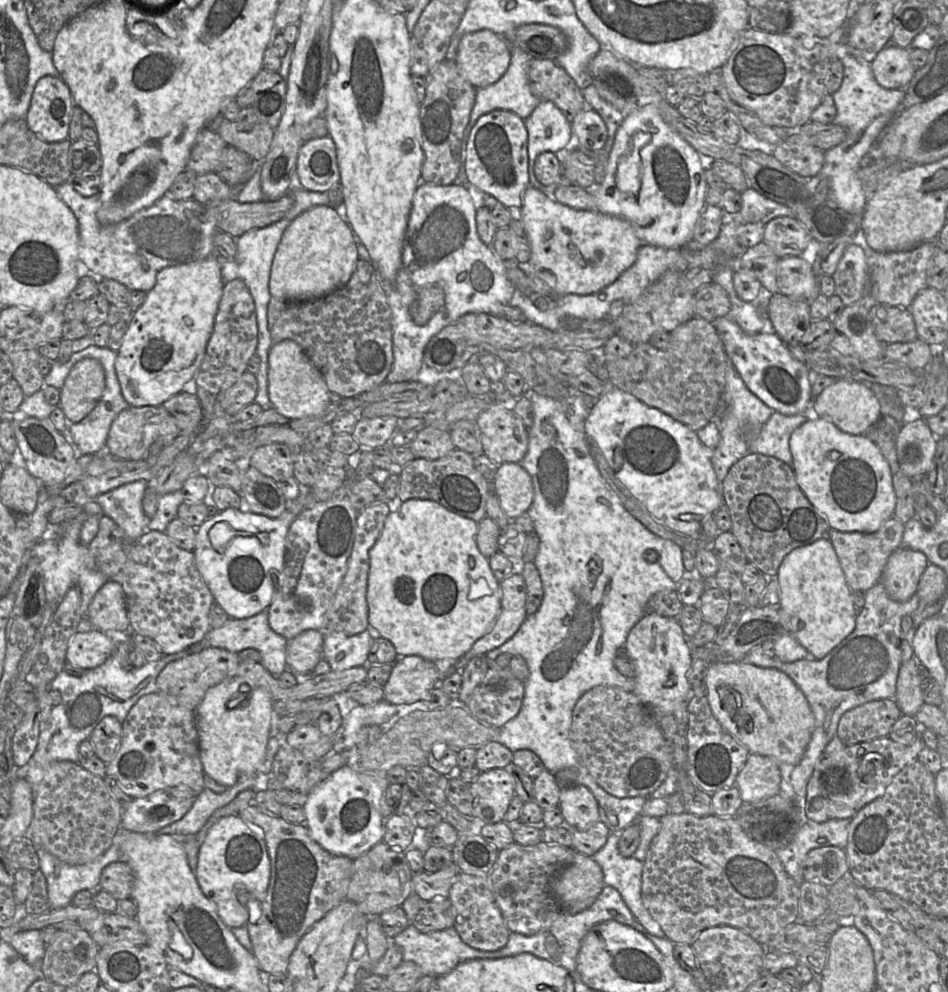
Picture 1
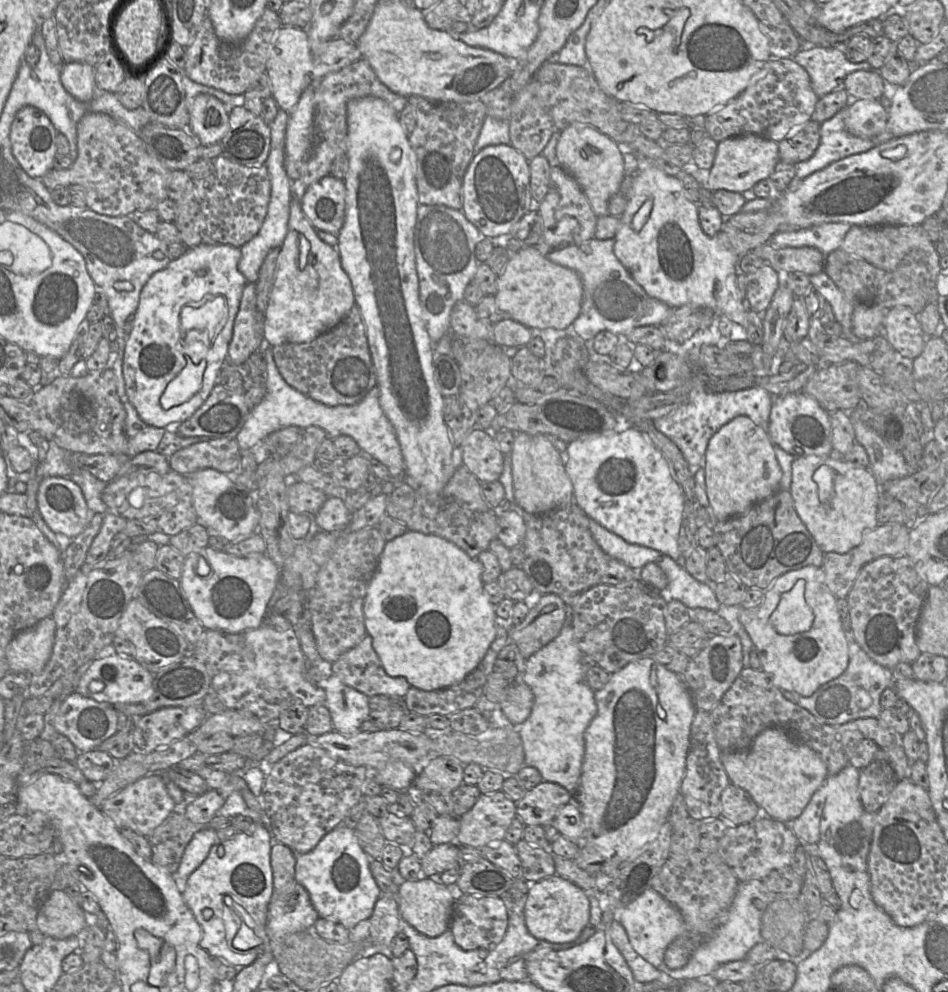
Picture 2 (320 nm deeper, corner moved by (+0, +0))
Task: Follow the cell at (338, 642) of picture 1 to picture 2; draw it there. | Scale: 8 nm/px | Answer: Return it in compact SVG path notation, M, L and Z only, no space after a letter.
M333 673L323 682L316 682L316 685L326 692L324 705L330 711L333 730L343 735L358 734L370 712L369 697L344 684Z

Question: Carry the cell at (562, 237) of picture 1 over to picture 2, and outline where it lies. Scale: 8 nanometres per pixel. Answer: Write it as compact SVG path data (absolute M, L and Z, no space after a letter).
M529 246L510 254L505 271L497 279L495 301L500 310L527 327L564 330L579 316L582 296L576 271L551 262L537 246Z

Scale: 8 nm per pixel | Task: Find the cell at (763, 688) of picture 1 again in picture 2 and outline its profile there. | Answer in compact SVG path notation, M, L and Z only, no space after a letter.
M782 728L763 730L749 748L721 751L721 762L730 783L747 791L762 814L787 823L801 815L816 790L828 777L827 767L820 756Z

